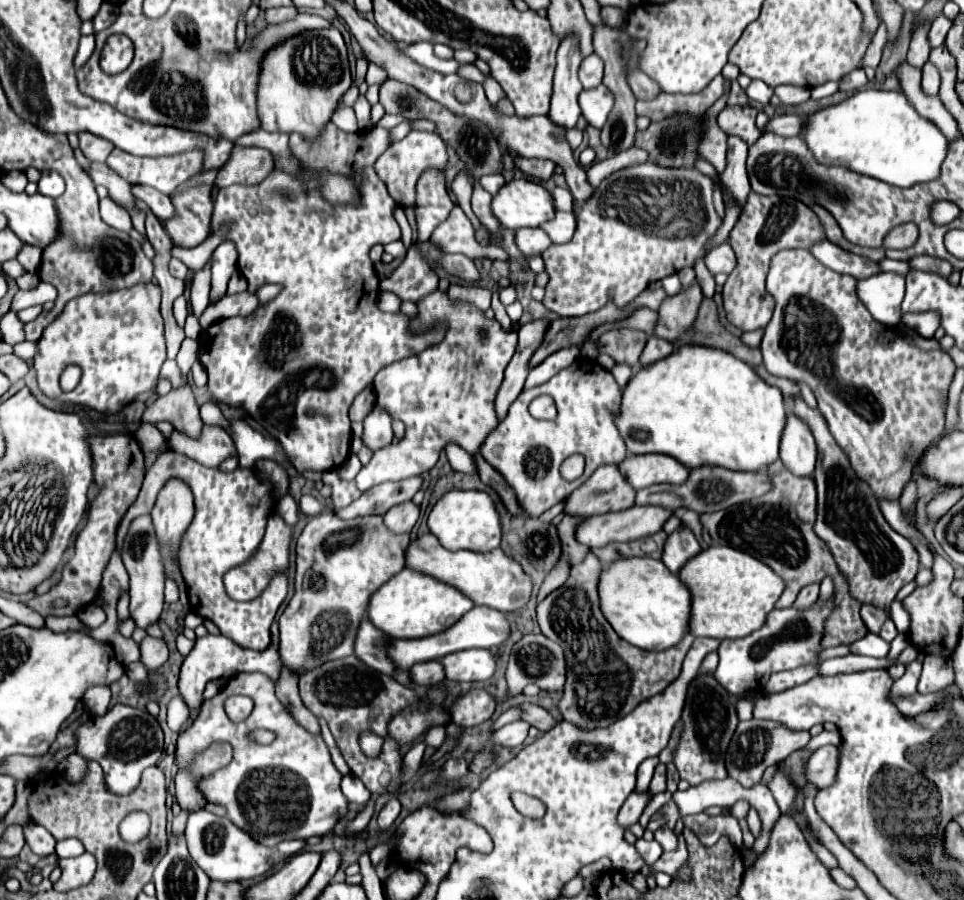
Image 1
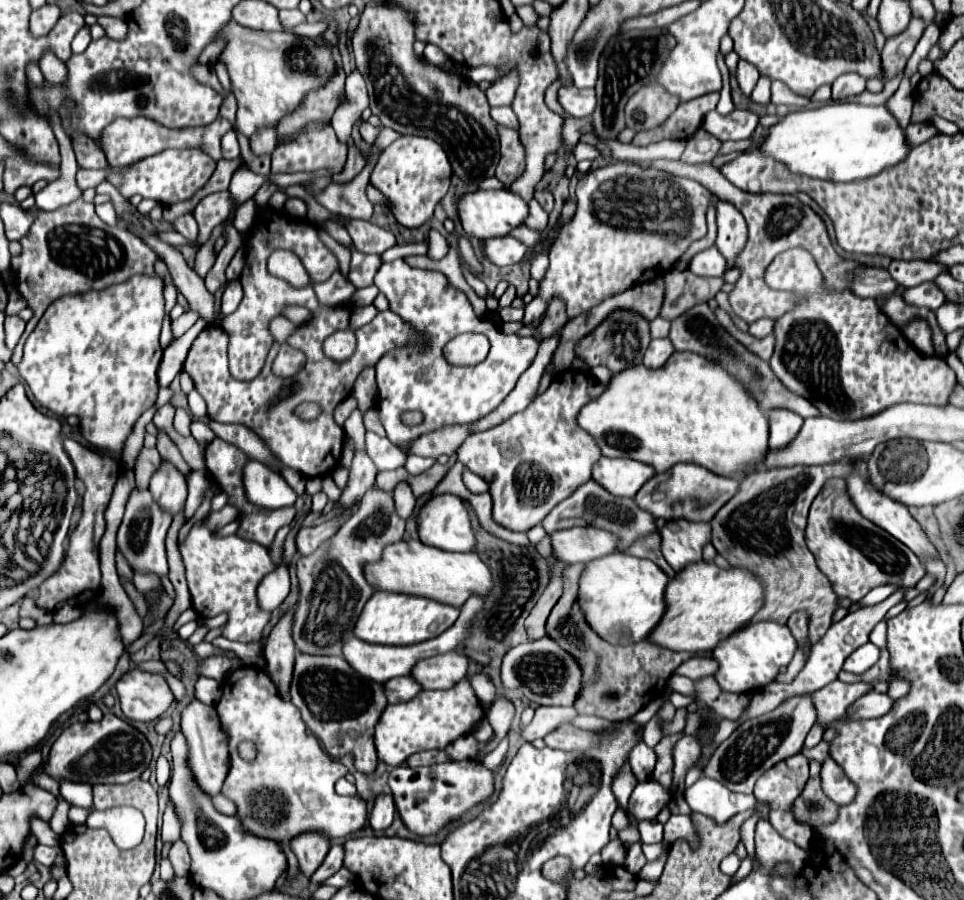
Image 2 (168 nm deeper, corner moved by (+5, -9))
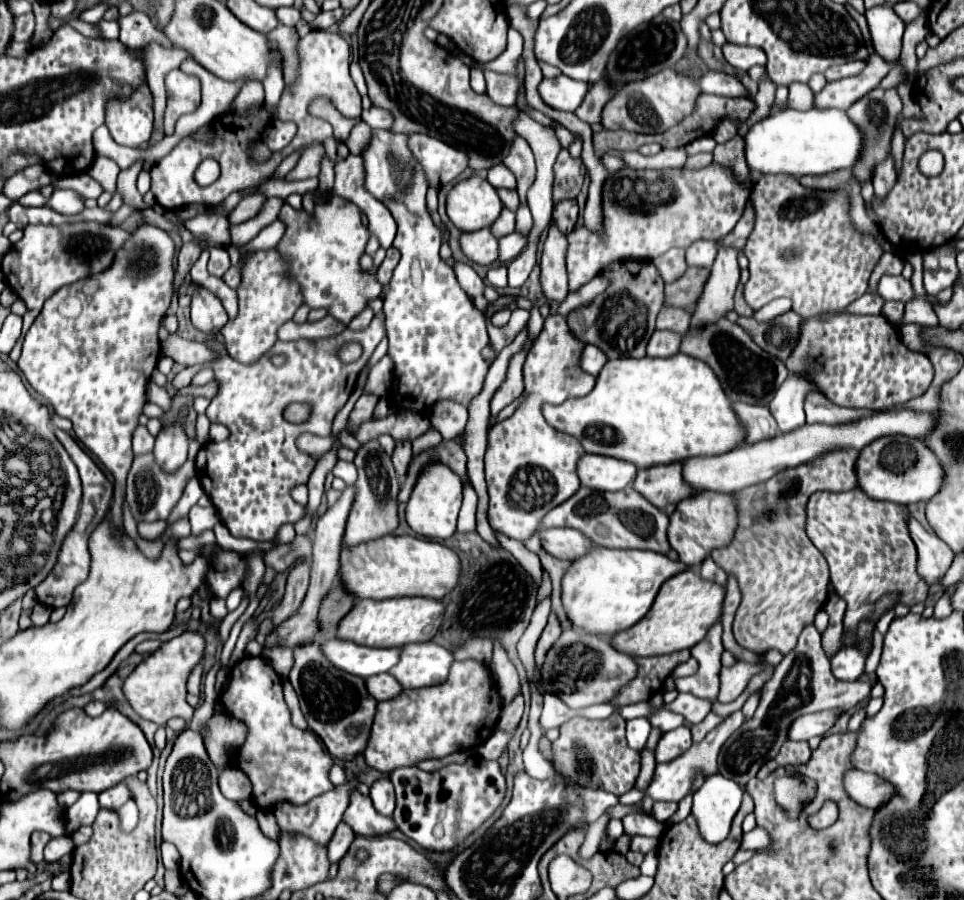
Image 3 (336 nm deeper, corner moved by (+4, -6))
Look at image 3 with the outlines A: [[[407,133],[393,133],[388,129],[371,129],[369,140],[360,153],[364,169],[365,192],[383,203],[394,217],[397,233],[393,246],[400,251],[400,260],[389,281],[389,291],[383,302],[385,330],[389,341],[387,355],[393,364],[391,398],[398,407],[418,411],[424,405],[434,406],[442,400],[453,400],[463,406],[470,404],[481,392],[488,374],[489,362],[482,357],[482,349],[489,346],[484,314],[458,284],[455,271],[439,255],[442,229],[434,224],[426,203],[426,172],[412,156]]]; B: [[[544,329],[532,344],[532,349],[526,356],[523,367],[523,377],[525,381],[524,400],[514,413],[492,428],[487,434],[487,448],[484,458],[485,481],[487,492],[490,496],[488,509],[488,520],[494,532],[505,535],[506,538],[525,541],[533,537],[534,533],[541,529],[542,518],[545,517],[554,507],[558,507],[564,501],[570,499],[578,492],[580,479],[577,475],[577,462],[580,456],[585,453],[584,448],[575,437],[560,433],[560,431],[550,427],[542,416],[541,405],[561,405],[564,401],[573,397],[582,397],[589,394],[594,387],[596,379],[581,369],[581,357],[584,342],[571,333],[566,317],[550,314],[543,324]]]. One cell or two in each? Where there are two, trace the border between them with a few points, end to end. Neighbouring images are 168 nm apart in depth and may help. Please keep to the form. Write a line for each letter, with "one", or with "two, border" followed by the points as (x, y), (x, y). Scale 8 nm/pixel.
A: one
B: one

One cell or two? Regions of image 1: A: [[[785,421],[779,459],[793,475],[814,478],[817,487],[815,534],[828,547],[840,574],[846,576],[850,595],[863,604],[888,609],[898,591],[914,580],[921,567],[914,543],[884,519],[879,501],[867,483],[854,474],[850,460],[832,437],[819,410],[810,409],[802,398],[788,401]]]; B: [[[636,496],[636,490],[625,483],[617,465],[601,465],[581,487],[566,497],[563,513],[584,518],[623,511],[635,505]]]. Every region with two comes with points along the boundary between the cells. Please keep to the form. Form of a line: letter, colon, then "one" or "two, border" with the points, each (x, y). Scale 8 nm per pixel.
A: two, border (787, 404), (809, 427), (815, 440), (816, 459), (813, 475)
B: one

